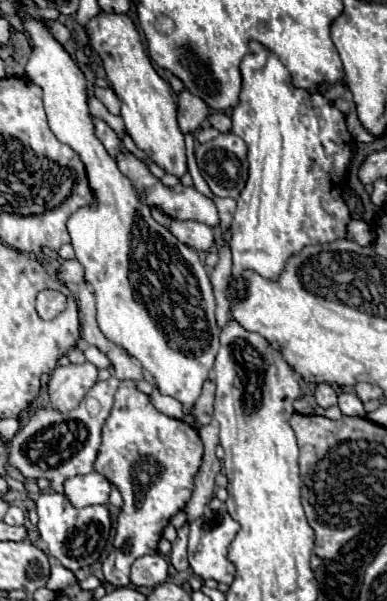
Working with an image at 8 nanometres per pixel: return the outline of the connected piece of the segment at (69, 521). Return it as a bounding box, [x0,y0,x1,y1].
[36,493,110,571]

